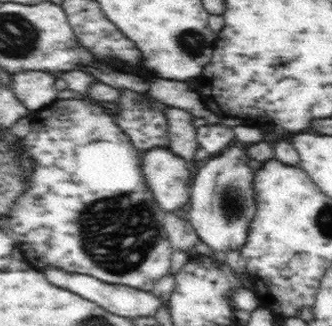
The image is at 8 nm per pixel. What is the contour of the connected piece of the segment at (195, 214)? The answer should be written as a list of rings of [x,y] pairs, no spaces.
[[[234,127],[237,143],[229,147],[223,155],[209,158],[209,161],[197,169],[193,185],[190,185],[189,213],[187,219],[195,227],[195,233],[208,249],[215,253],[231,249],[241,249],[247,241],[249,225],[257,213],[257,199],[254,190],[253,169],[247,165],[245,145],[261,141],[265,135],[261,129],[253,127]]]

